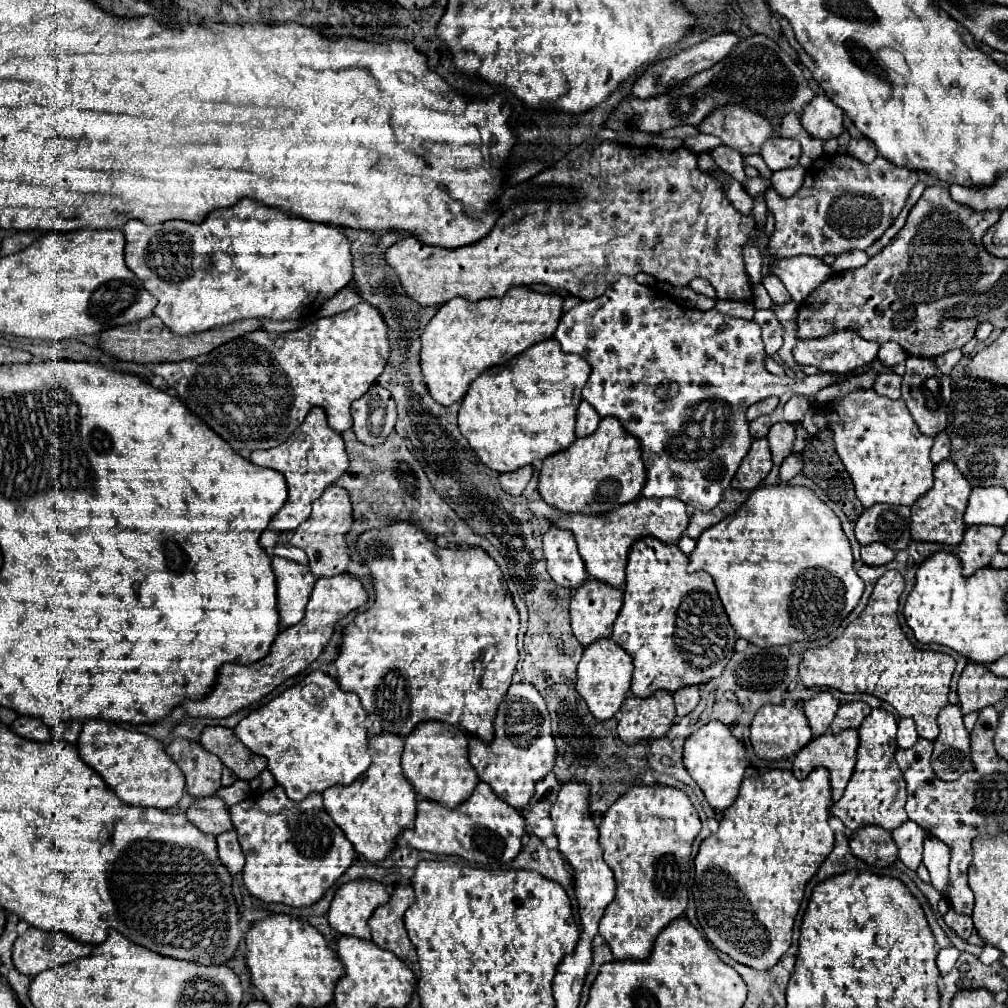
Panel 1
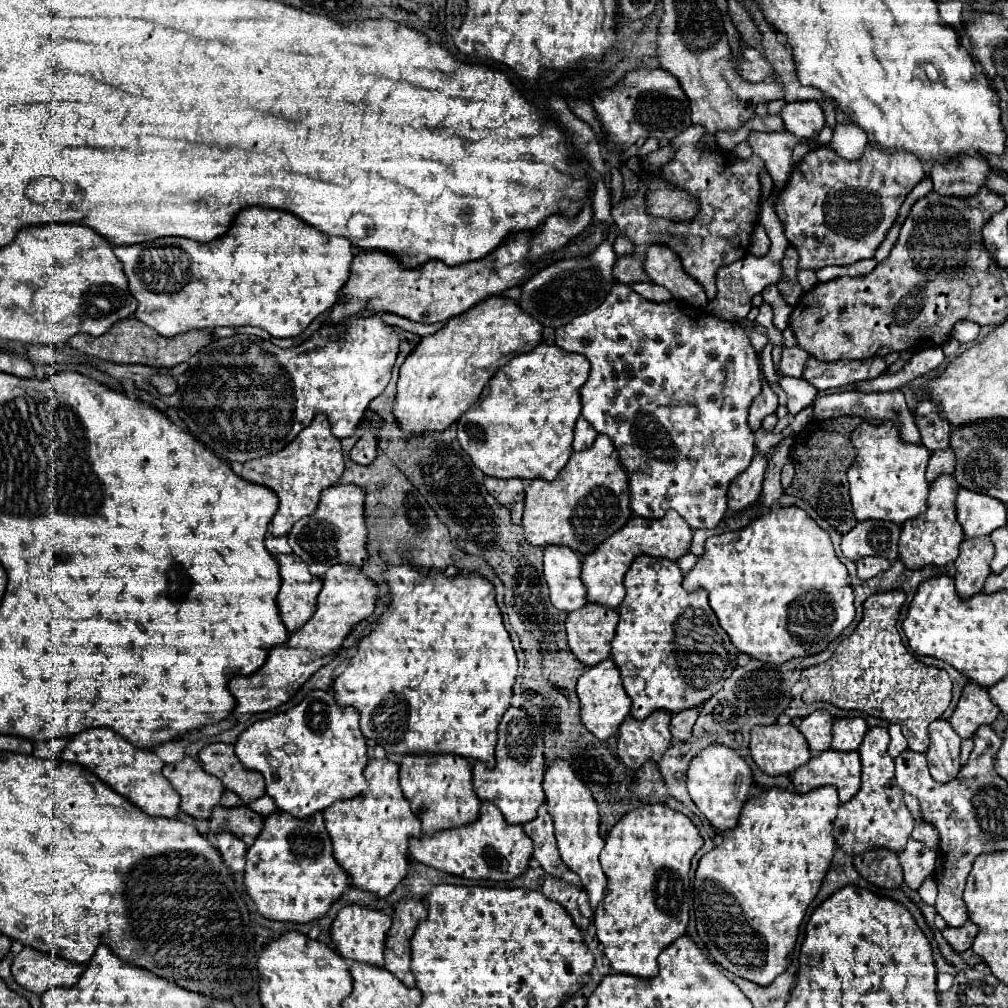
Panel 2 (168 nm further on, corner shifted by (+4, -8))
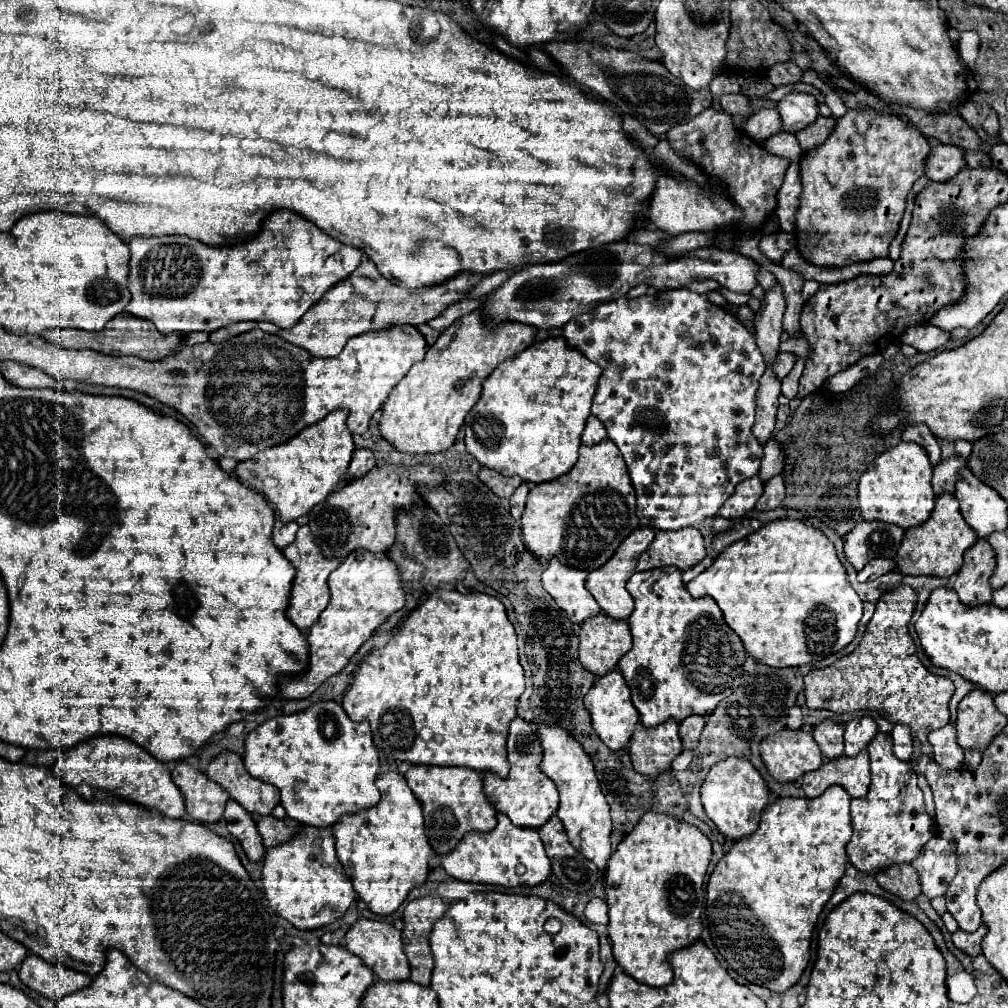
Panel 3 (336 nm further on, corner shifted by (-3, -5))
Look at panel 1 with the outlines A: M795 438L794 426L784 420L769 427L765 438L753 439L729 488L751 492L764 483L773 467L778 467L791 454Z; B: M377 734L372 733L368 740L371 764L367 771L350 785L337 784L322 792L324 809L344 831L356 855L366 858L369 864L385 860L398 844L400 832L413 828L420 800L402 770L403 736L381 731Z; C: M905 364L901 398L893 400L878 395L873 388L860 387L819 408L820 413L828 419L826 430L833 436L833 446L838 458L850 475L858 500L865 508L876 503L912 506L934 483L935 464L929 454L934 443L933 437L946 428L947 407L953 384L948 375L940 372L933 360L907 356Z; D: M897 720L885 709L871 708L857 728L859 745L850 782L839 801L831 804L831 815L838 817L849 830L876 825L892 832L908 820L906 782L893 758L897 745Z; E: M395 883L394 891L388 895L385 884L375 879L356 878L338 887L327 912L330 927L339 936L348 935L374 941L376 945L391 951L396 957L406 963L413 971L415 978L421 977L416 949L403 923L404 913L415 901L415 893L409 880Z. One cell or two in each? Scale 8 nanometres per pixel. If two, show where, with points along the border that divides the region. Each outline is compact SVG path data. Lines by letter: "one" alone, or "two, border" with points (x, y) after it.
A: two, border (765, 437), (770, 452), (774, 466)
B: one
C: two, border (901, 397), (915, 425), (923, 434), (927, 434), (932, 438)
D: one
E: two, border (389, 896), (367, 919), (371, 939)

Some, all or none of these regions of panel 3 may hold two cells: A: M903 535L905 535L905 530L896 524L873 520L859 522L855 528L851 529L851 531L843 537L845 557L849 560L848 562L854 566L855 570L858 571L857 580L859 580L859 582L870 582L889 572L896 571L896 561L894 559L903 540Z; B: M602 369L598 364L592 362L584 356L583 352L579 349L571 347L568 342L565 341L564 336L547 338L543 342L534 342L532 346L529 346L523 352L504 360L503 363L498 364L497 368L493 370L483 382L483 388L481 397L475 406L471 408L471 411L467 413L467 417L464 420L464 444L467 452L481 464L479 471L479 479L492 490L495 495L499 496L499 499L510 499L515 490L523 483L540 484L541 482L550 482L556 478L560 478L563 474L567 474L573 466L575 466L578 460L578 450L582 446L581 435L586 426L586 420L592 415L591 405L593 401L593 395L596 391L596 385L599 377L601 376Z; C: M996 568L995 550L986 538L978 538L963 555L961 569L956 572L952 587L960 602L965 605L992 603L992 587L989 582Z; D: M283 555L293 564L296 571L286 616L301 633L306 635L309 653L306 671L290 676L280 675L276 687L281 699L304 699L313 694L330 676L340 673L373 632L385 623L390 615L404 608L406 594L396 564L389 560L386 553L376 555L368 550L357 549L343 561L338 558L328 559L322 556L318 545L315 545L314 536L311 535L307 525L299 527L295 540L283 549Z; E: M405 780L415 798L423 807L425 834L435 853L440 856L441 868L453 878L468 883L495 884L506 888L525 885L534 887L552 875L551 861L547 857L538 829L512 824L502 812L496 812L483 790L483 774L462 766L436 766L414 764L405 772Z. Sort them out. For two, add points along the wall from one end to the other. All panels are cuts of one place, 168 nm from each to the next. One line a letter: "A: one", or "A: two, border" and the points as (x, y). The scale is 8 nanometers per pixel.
A: two, border (893, 559), (891, 557), (874, 557), (858, 571)
B: two, border (482, 467), (490, 467), (507, 477), (517, 475), (524, 482)
C: one
D: two, border (340, 561), (327, 578), (328, 603), (305, 633)
E: two, border (498, 813), (493, 827), (486, 831), (469, 831), (447, 853), (441, 855)

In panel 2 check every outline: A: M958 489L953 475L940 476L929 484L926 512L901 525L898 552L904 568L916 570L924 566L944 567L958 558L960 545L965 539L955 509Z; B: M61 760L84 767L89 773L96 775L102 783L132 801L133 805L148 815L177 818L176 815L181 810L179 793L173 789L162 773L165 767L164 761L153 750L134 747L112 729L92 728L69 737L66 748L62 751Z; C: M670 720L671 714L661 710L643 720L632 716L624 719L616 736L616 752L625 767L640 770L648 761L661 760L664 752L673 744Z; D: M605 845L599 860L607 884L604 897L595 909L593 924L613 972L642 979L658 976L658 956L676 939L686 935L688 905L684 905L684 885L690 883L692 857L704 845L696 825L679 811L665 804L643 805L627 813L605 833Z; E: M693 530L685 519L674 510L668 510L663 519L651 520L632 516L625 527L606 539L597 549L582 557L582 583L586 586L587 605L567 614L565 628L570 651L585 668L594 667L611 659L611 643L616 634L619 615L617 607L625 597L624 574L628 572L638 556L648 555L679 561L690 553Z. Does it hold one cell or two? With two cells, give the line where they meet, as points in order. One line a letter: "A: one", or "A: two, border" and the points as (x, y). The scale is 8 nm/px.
A: one
B: one
C: one
D: one
E: two, border (587, 602), (608, 606), (616, 610)

